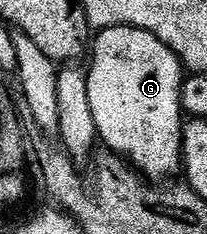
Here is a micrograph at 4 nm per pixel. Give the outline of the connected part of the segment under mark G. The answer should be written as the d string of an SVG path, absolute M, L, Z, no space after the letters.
M105 27L94 36L91 67L86 68L89 81L89 106L97 121L99 138L108 152L129 161L140 175L151 181L167 181L181 167L181 133L185 116L181 105L181 85L185 68L165 44L153 33L136 27Z

